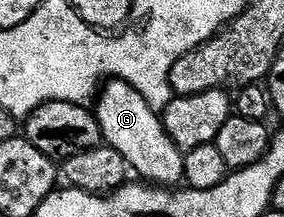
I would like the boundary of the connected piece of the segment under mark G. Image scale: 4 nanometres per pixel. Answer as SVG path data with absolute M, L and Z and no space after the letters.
M111 80L98 91L97 117L103 133L103 142L111 146L121 156L125 156L128 167L135 170L140 179L164 188L175 188L184 181L184 151L176 146L173 139L163 127L163 119L158 113L151 111L151 106L139 95L136 87L128 82Z

